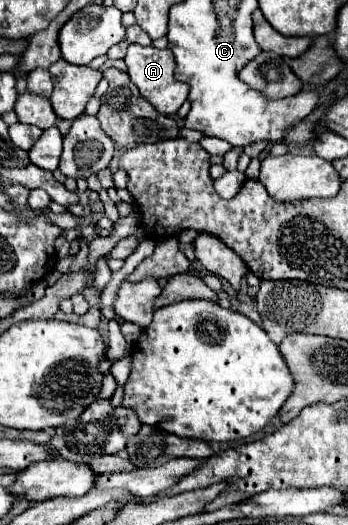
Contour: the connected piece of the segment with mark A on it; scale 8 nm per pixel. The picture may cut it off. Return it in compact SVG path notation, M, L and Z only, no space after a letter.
M130 44L128 46L128 52L126 52L126 58L124 58L126 66L128 66L128 76L130 80L138 86L140 94L162 114L170 116L170 114L176 114L178 108L184 104L184 100L188 98L188 92L190 92L190 86L186 82L178 82L174 78L174 56L172 56L172 50L164 48L164 50L158 50L154 46L140 46L140 44Z

